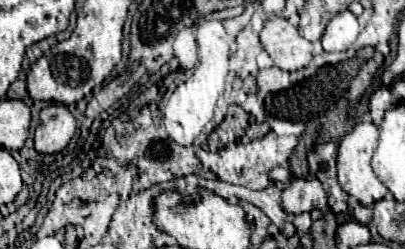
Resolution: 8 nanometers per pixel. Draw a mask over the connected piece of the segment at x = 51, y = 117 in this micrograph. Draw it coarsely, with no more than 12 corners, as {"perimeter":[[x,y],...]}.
{"perimeter":[[64,104],[40,112],[34,148],[54,154],[68,146],[76,118]]}

